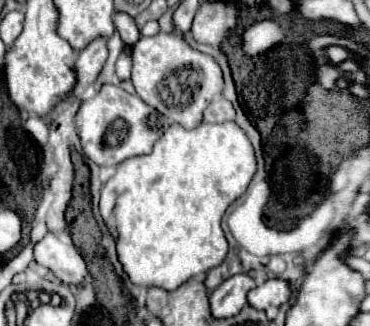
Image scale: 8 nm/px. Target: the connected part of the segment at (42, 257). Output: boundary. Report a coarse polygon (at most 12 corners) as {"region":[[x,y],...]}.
{"region":[[47,233],[33,259],[63,283],[79,287],[89,275],[67,235]]}

